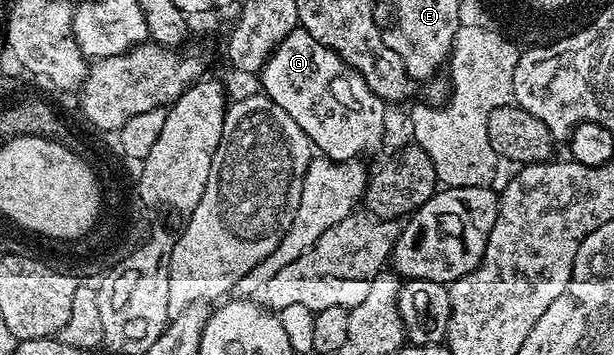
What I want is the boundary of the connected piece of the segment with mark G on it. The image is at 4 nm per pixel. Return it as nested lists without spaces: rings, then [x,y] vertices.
[[[300,29],[287,33],[261,68],[260,79],[263,94],[293,118],[324,158],[351,163],[382,146],[386,100],[380,99],[347,61],[315,41],[311,33]]]

